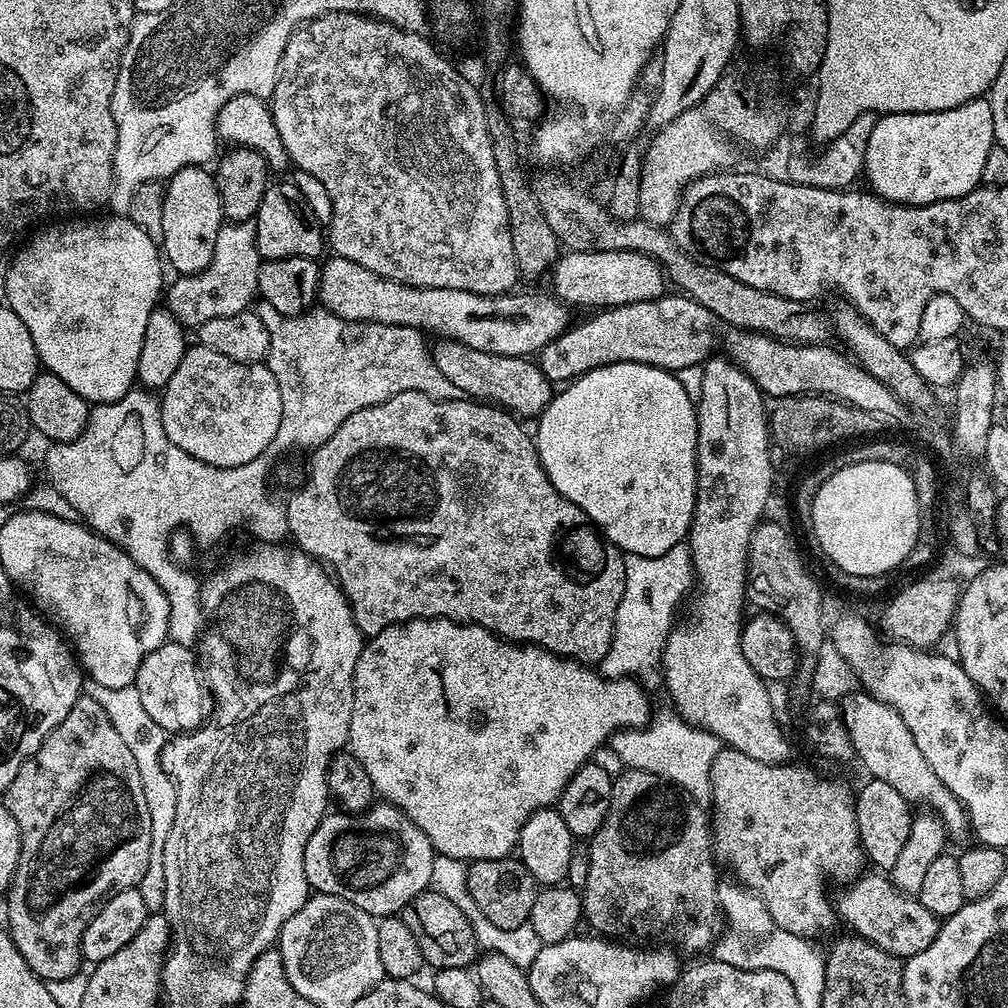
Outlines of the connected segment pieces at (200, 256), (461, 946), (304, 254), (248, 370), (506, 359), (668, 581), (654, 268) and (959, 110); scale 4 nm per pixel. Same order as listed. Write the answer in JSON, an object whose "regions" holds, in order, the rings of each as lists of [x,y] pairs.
{"regions":[[[[193,166],[182,168],[168,177],[164,189],[164,205],[162,206],[162,252],[177,268],[180,274],[200,273],[211,260],[214,242],[222,225],[220,199],[216,189],[215,175],[207,167]]],[[[429,890],[419,892],[404,907],[402,915],[406,926],[410,926],[410,931],[418,941],[422,958],[429,969],[468,968],[475,965],[478,959],[478,945],[474,930],[462,910],[458,910],[449,899]]],[[[276,182],[269,183],[268,189],[266,190],[266,194],[262,198],[262,202],[258,206],[258,210],[256,211],[256,215],[254,217],[254,221],[256,223],[256,242],[257,242],[257,252],[264,260],[277,260],[278,258],[294,258],[297,256],[298,258],[310,258],[311,260],[316,260],[319,257],[320,251],[325,251],[326,248],[326,240],[322,235],[322,228],[320,232],[320,224],[316,221],[316,212],[312,209],[312,204],[310,201],[304,197],[304,192],[299,188],[296,184],[276,184]]],[[[199,343],[185,351],[182,362],[178,362],[178,370],[174,370],[174,378],[170,378],[170,382],[162,389],[159,402],[166,438],[170,438],[170,442],[174,442],[174,446],[178,446],[178,450],[186,450],[186,454],[190,454],[210,466],[229,468],[230,466],[242,466],[246,462],[254,462],[254,458],[262,455],[270,446],[270,442],[274,442],[274,434],[278,434],[278,422],[282,422],[282,394],[278,394],[278,378],[274,378],[267,363],[243,364],[242,362],[234,362],[234,358],[226,358],[226,354],[218,354],[218,350],[210,350]]],[[[437,339],[431,345],[432,361],[442,375],[454,382],[457,393],[481,402],[495,402],[517,417],[539,417],[554,395],[553,381],[544,377],[539,363],[522,356],[499,356],[474,350],[457,340]]],[[[677,546],[661,556],[625,555],[624,565],[626,586],[622,602],[618,602],[610,650],[606,650],[598,668],[608,678],[645,678],[655,664],[661,663],[664,643],[677,619],[676,607],[693,587],[692,556],[687,547]]],[[[565,251],[550,269],[551,291],[569,306],[582,304],[588,310],[617,308],[634,302],[656,300],[665,295],[666,272],[660,263],[641,252]]],[[[984,98],[967,100],[962,106],[941,112],[890,112],[881,115],[870,132],[862,176],[875,195],[894,204],[919,206],[958,198],[981,187],[982,165],[995,138],[992,105]]]]}

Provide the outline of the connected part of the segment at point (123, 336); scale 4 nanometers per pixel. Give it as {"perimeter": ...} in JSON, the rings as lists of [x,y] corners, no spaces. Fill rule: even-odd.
{"perimeter":[[[107,214],[101,220],[88,220],[92,218],[72,218],[69,224],[52,224],[49,228],[44,228],[16,257],[12,260],[12,265],[8,268],[8,273],[3,273],[2,278],[6,282],[6,294],[8,295],[6,304],[26,322],[26,330],[30,330],[30,338],[34,338],[36,353],[40,359],[41,365],[47,371],[52,372],[70,390],[74,390],[84,400],[93,405],[112,404],[115,400],[121,400],[127,392],[132,391],[137,383],[136,367],[138,358],[142,354],[142,334],[150,314],[158,307],[158,301],[162,296],[162,289],[165,287],[164,272],[160,269],[160,260],[162,264],[162,252],[158,247],[157,241],[151,240],[146,234],[146,230],[138,230],[134,222],[129,220],[124,214]]]}

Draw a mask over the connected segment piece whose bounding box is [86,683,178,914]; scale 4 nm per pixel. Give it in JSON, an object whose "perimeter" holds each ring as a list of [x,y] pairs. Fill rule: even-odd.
{"perimeter":[[[89,683],[86,694],[110,714],[110,722],[114,722],[114,730],[122,737],[122,742],[130,746],[130,754],[134,754],[134,762],[138,764],[138,778],[142,782],[142,794],[146,798],[146,810],[150,810],[150,866],[146,866],[146,874],[142,874],[142,882],[138,885],[142,894],[142,902],[146,902],[149,913],[156,914],[164,907],[166,898],[166,874],[162,870],[166,838],[170,838],[170,826],[174,826],[174,810],[178,810],[178,794],[176,784],[164,772],[160,764],[160,755],[166,743],[166,732],[162,726],[154,722],[146,709],[142,707],[142,698],[138,698],[135,686],[115,688]]]}

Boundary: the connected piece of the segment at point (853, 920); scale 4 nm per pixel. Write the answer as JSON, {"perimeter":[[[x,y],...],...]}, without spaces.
{"perimeter":[[[861,875],[859,878],[851,881],[845,887],[848,889],[841,894],[840,900],[838,896],[838,899],[835,901],[834,907],[843,923],[845,920],[852,927],[849,929],[855,935],[862,937],[864,940],[869,940],[874,946],[889,952],[891,956],[907,958],[922,954],[922,950],[926,950],[926,946],[930,946],[930,942],[934,942],[934,938],[940,932],[941,921],[934,914],[930,914],[930,910],[926,910],[926,906],[922,906],[922,902],[916,896],[905,896],[903,892],[899,892],[892,885],[892,881],[887,875],[868,875]]]}

